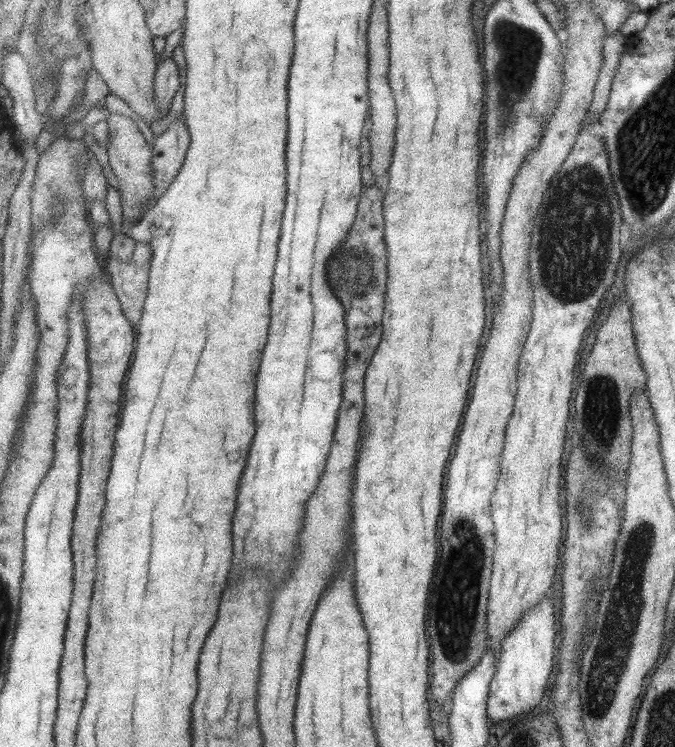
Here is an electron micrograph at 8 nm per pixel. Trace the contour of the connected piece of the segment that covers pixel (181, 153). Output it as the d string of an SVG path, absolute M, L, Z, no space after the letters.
M184 115L174 121L160 136L155 138L152 154L152 177L154 177L154 200L160 199L168 185L182 168L190 148L190 131Z

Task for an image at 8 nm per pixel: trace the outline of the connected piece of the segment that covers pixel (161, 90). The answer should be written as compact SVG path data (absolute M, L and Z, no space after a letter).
M170 57L161 58L157 64L154 82L154 102L160 112L166 115L174 94L180 90L180 72L175 60Z

